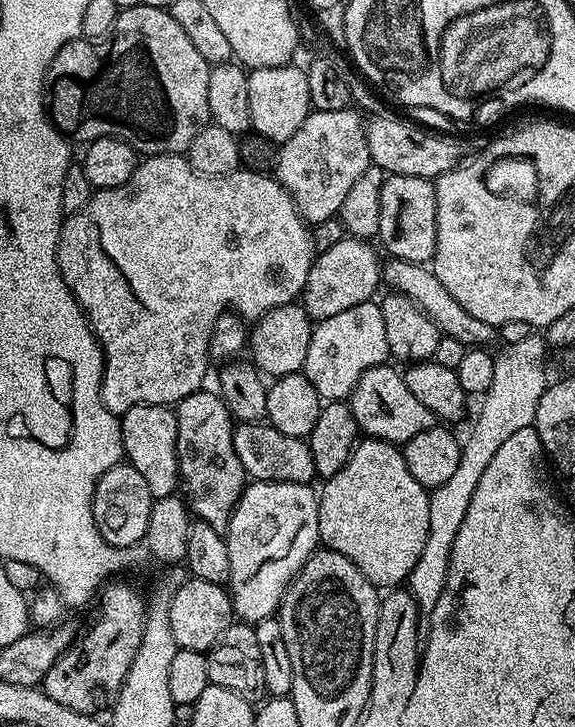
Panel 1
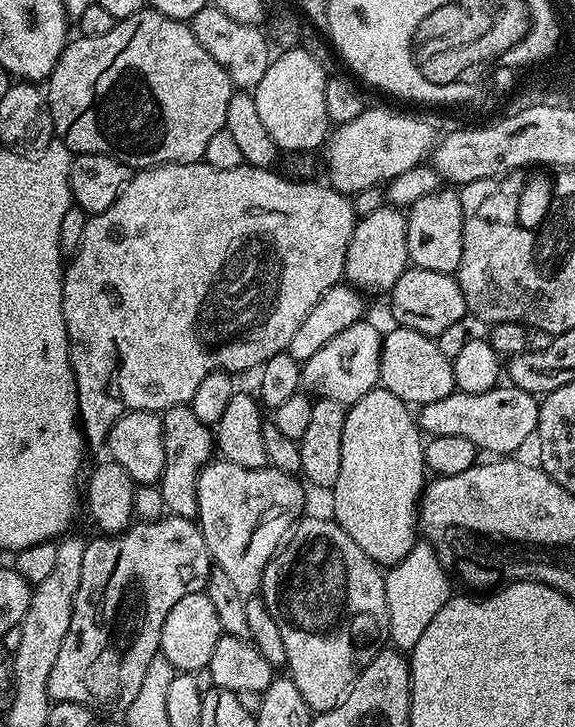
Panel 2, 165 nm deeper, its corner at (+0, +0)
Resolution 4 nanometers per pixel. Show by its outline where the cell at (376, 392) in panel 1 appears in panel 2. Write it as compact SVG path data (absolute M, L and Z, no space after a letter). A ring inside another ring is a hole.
M497 386L482 394L468 394L455 391L438 402L423 405L418 412L421 433L429 437L458 434L474 442L477 450L484 448L488 454L516 454L527 440L536 435L540 406L531 392L511 386Z

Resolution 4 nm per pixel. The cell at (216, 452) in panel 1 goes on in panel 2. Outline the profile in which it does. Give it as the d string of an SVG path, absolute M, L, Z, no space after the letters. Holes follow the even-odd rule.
M179 404L177 408L167 408L162 414L162 434L166 446L166 466L162 466L158 485L162 502L171 515L196 520L196 483L200 472L214 456L213 429L204 424L202 418L198 418L198 414L194 414L194 410L188 404Z

